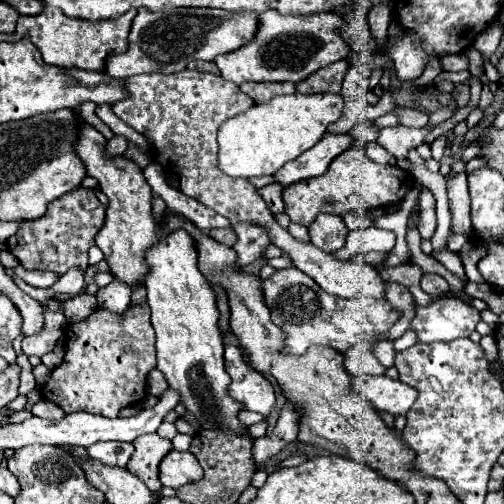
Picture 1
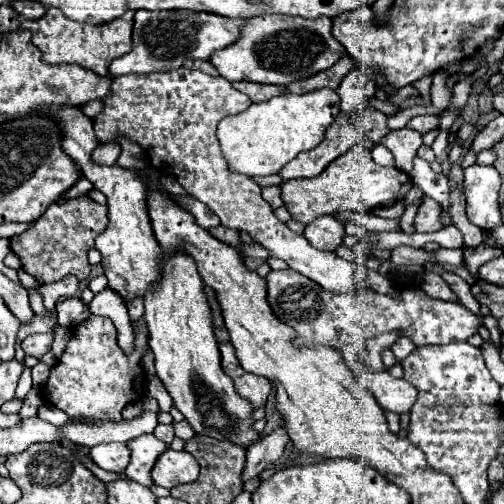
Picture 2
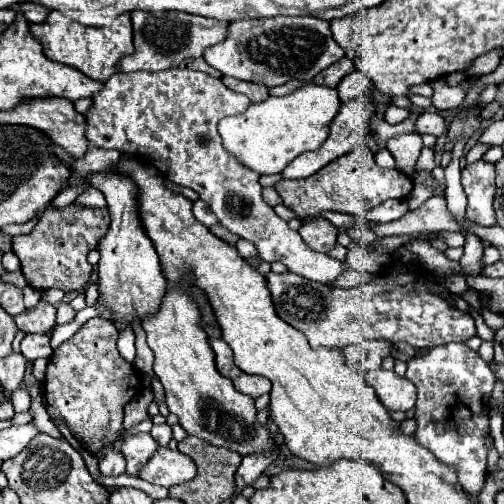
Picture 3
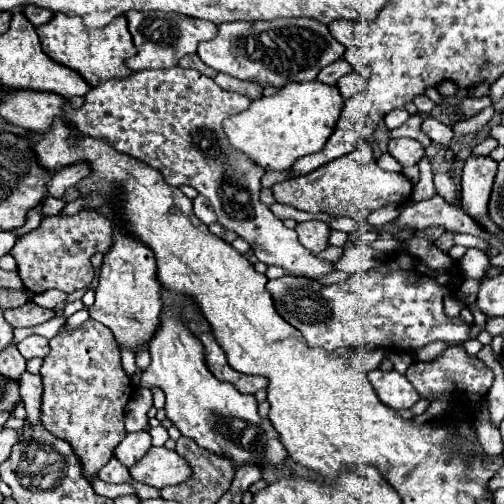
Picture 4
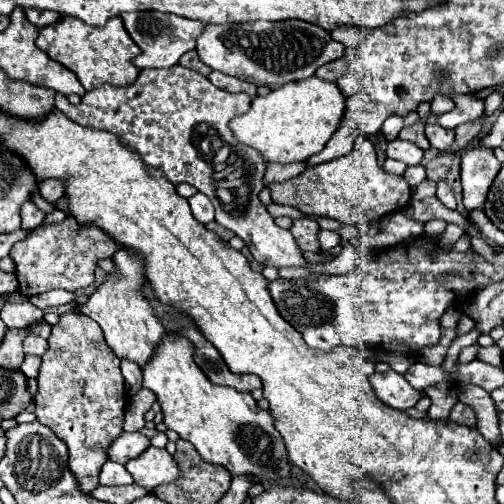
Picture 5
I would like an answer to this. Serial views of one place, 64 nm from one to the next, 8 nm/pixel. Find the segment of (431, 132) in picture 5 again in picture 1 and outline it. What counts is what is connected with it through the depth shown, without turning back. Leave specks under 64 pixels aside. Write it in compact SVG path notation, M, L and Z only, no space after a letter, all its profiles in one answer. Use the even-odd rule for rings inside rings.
M394 108L400 114L400 122L404 126L412 126L412 128L424 128L428 124L428 114L420 112L420 110L412 110L412 108Z

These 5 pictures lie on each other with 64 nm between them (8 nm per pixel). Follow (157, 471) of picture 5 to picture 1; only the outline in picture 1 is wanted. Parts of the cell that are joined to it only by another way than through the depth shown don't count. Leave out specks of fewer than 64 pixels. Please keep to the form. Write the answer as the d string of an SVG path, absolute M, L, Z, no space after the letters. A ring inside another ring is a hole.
M170 450L160 462L160 482L162 486L180 488L188 482L196 482L204 476L198 460L190 452L176 452Z

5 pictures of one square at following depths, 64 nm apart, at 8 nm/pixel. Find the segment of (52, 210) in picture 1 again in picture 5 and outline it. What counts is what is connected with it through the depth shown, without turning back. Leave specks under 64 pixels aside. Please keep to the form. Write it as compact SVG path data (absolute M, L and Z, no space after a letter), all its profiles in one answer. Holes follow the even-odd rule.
M66 218L62 224L42 226L28 234L26 240L16 242L10 250L10 258L16 264L18 292L22 296L36 296L54 288L76 292L94 282L94 270L100 258L112 258L116 244L110 236L100 232L96 226L80 228L76 220Z

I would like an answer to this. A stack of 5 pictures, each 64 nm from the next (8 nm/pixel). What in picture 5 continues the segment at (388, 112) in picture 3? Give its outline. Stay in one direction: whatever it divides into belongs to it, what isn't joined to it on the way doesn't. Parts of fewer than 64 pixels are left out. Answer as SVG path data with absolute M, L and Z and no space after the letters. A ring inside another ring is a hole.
M390 116L384 124L382 124L382 128L380 128L380 134L388 140L388 142L392 142L392 140L396 140L398 138L398 132L402 130L402 118L400 116Z

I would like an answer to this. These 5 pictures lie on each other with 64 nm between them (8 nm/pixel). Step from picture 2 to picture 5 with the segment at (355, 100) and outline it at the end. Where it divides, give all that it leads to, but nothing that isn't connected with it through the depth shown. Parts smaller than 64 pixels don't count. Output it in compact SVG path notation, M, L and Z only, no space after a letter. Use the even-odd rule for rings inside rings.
M348 74L342 76L340 80L336 80L336 84L338 84L338 88L344 96L352 96L352 94L360 92L360 82L354 76L348 76Z

